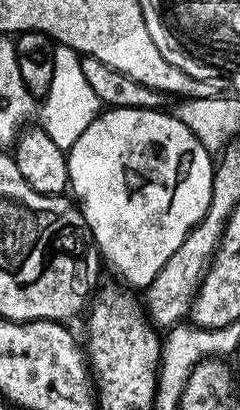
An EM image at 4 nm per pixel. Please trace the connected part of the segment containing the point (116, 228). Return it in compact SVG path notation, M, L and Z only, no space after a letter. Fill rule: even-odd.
M139 108L106 109L98 114L95 121L87 124L87 128L67 150L69 190L72 197L79 207L81 215L85 217L85 222L89 226L89 232L96 249L97 246L101 249L101 254L105 257L106 264L126 282L126 284L124 283L126 287L138 286L138 288L144 288L151 284L151 280L155 280L155 276L159 276L163 264L167 264L167 260L171 260L171 256L175 256L179 244L183 244L183 240L193 231L197 221L207 212L209 201L211 200L215 162L212 157L209 159L210 151L193 135L191 128L187 128L187 124L183 124L172 113L164 114L165 112L161 108L155 110L140 110Z

